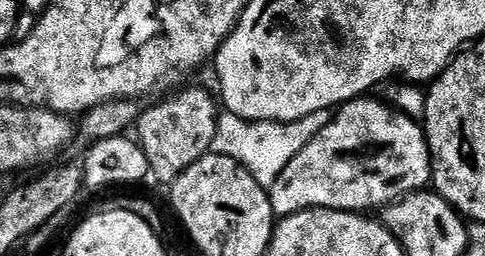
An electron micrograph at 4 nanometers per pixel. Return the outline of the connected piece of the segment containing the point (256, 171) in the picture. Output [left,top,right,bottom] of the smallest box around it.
[212,109,330,187]

